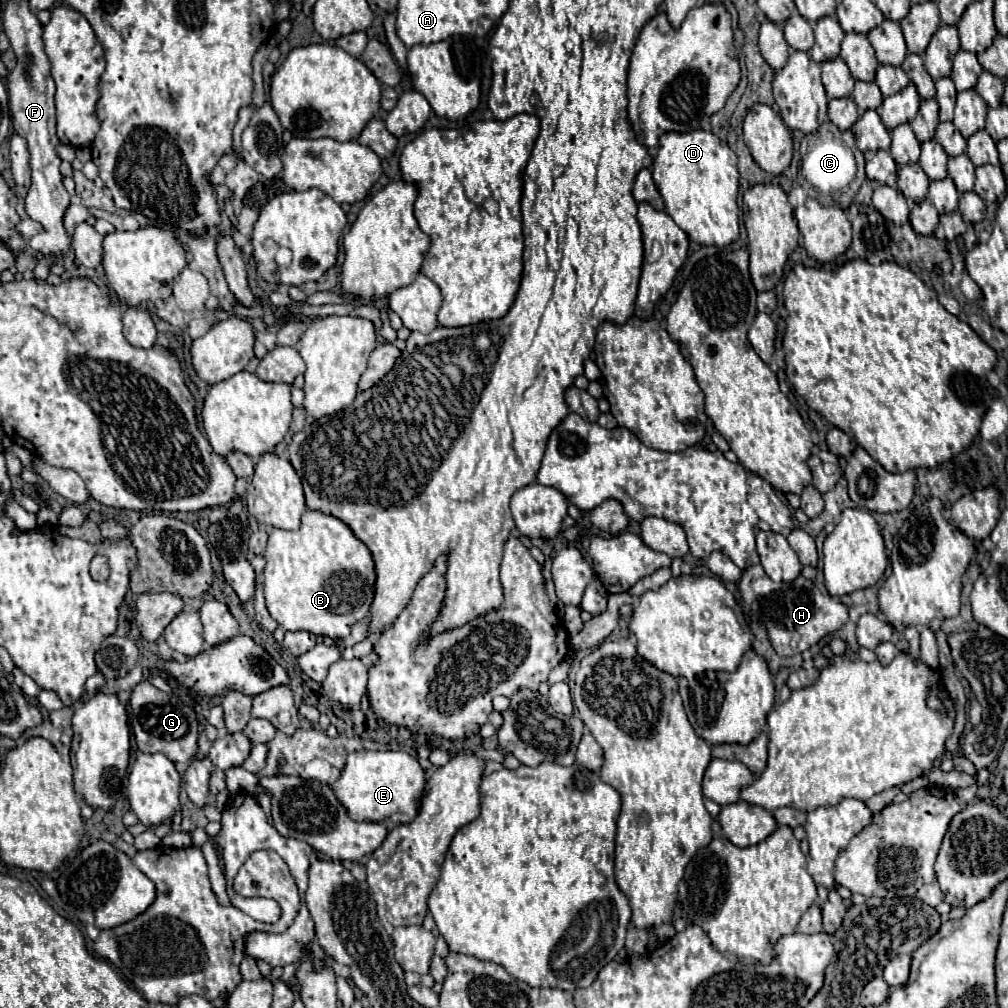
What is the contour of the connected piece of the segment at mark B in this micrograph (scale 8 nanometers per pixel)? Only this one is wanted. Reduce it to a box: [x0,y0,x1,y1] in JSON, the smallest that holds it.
[263,509,375,639]

